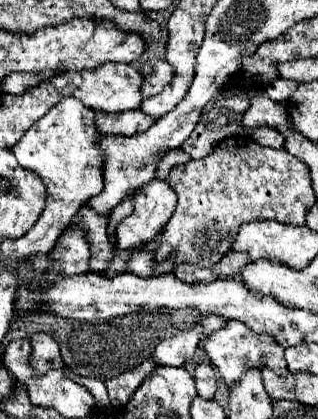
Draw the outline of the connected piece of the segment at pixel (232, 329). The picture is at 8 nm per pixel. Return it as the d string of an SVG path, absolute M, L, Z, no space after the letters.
M227 319L225 325L221 329L217 329L217 333L211 333L211 337L205 341L205 349L227 385L235 383L241 377L241 373L249 367L269 365L271 369L275 369L275 373L287 373L287 361L283 355L285 347L281 347L275 341L275 337L271 337L267 333L255 333L247 325L243 325L241 321L235 321L235 319Z

